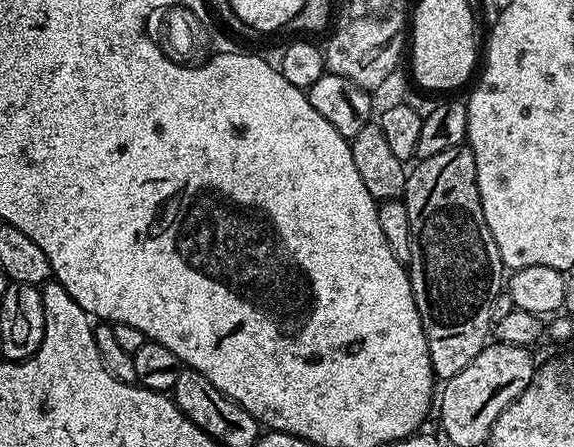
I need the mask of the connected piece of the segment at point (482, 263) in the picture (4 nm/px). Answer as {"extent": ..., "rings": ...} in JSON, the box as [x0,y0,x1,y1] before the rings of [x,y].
{"extent":[403,144,506,380],"rings":[[[462,144],[455,148],[447,148],[447,152],[439,152],[439,156],[420,159],[408,171],[403,201],[407,208],[407,220],[411,220],[411,256],[407,263],[407,269],[413,295],[415,296],[415,308],[419,308],[421,327],[427,336],[427,348],[431,356],[434,375],[438,379],[448,380],[459,372],[463,372],[463,368],[467,368],[467,364],[471,364],[471,360],[475,360],[475,356],[479,356],[479,352],[490,341],[491,323],[493,322],[493,301],[497,294],[502,293],[503,275],[506,273],[505,266],[501,263],[501,257],[499,256],[499,248],[495,248],[495,236],[491,236],[491,228],[487,228],[487,220],[483,220],[483,208],[479,200],[477,173],[475,172],[475,156],[469,151],[468,145]]]}

